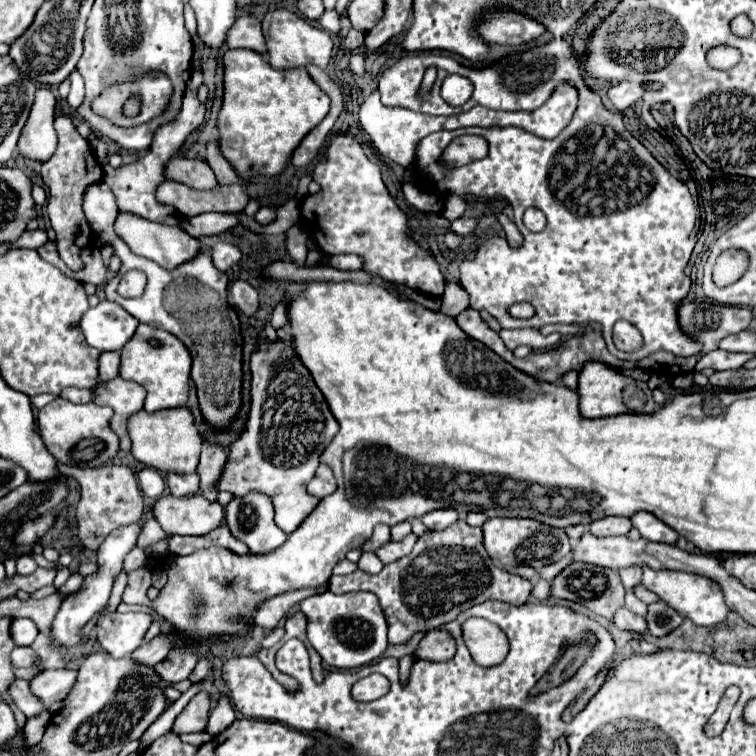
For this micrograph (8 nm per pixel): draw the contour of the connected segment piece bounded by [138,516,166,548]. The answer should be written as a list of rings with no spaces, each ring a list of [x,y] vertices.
[[[148,516],[146,522],[144,522],[144,528],[138,536],[138,548],[146,548],[146,546],[162,540],[164,536],[166,536],[166,532],[160,528],[160,524],[152,516]]]

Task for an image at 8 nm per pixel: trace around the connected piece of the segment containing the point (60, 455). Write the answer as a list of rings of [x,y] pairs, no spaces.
[[[56,398],[38,412],[38,434],[44,440],[44,446],[48,446],[48,452],[58,462],[78,468],[96,468],[118,454],[118,438],[108,428],[110,418],[112,408],[96,404],[72,404],[64,398]]]

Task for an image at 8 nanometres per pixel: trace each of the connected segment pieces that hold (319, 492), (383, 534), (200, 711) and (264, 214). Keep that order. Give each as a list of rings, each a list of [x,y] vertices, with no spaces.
[[[320,464],[316,471],[316,476],[310,480],[308,484],[308,494],[316,496],[316,498],[326,498],[328,494],[332,494],[336,490],[336,478],[332,474],[332,470],[324,464]]]
[[[380,524],[380,526],[376,526],[376,528],[374,528],[372,538],[362,546],[362,550],[376,552],[378,548],[382,548],[382,546],[384,546],[384,544],[388,544],[388,542],[390,542],[390,528],[388,528],[388,526],[384,526],[384,524]]]
[[[198,692],[174,720],[172,732],[176,732],[178,736],[188,734],[188,732],[202,732],[208,722],[208,710],[210,710],[208,694]]]
[[[262,206],[258,212],[256,212],[256,222],[258,224],[270,224],[276,220],[276,210],[274,208],[268,208],[268,206]]]

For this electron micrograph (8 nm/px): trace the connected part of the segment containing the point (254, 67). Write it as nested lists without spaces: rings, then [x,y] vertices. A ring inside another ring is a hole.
[[[228,50],[222,58],[224,62],[224,96],[222,110],[218,114],[218,136],[224,158],[234,166],[238,176],[248,178],[254,174],[276,176],[284,170],[290,154],[300,144],[300,140],[328,114],[330,98],[310,80],[304,68],[274,70],[266,58],[252,50]]]

